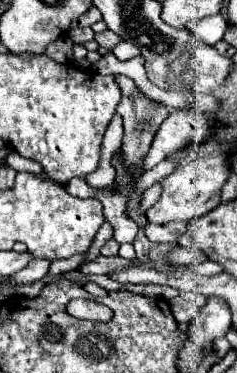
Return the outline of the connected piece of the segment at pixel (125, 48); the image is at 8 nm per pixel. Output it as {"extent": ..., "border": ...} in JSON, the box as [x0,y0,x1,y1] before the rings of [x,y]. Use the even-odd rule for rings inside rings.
{"extent":[114,41,140,61],"border":[[[122,41],[122,43],[118,43],[118,45],[114,47],[114,55],[118,57],[120,61],[126,61],[126,59],[132,59],[132,57],[140,55],[140,49],[138,49],[136,45],[132,45],[132,43]]]}

